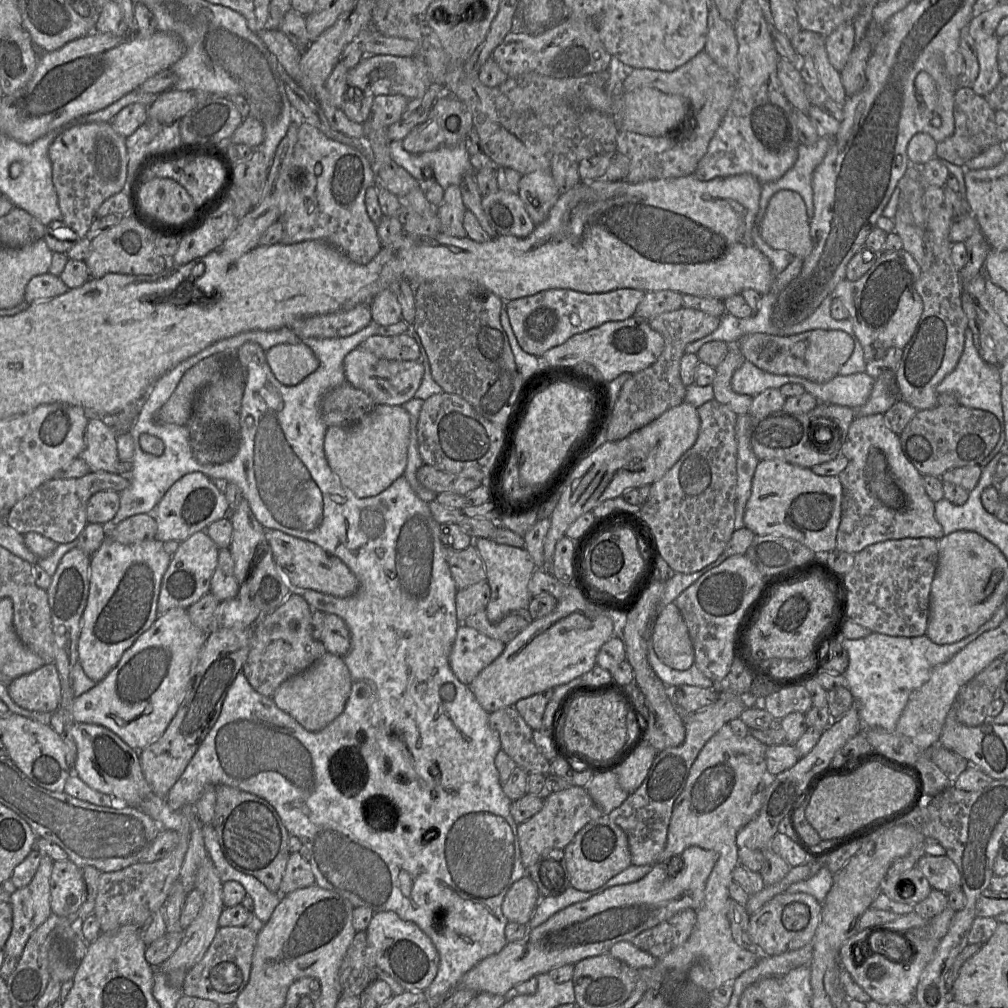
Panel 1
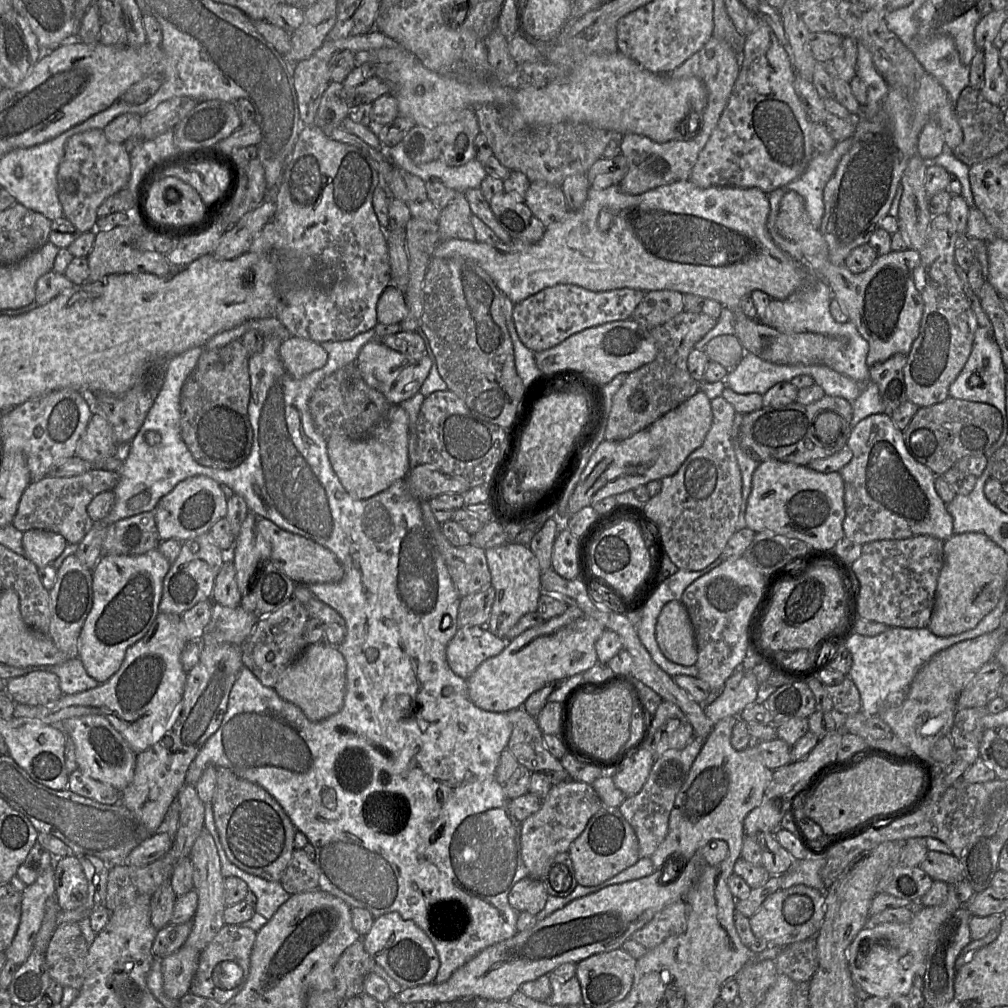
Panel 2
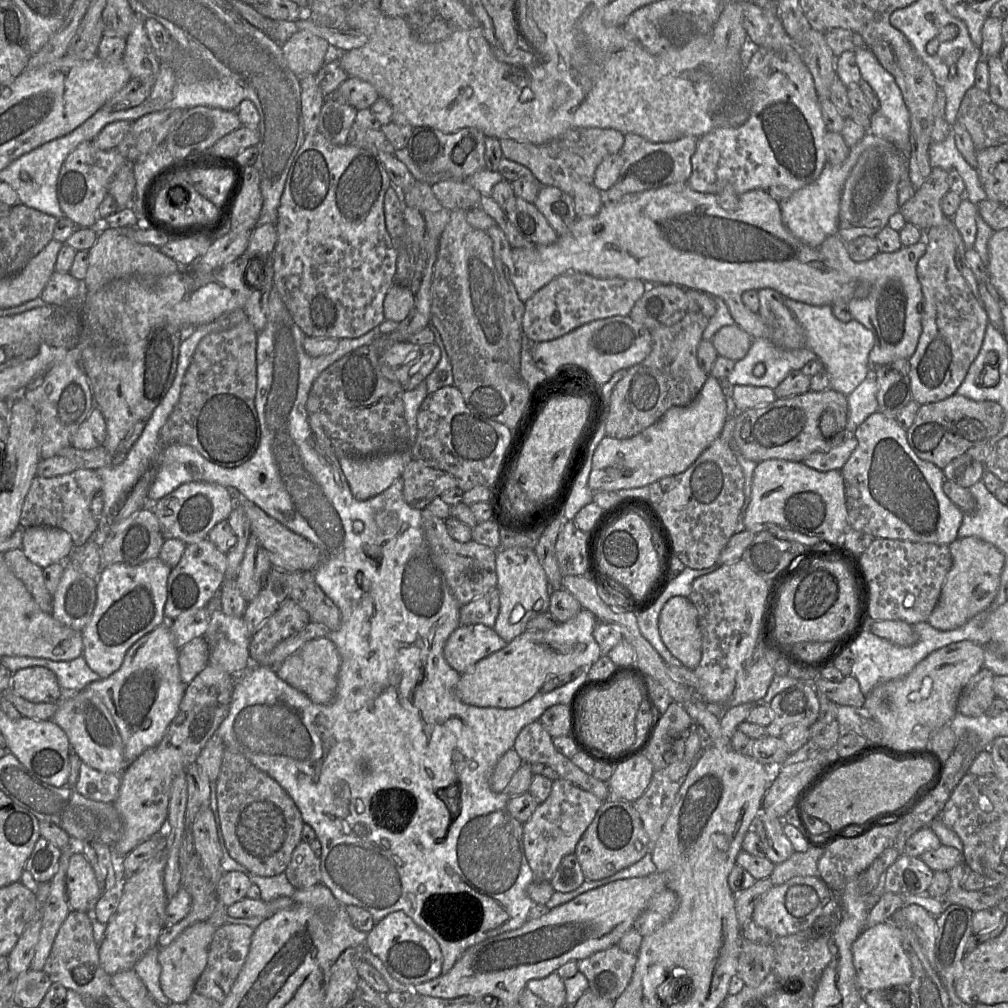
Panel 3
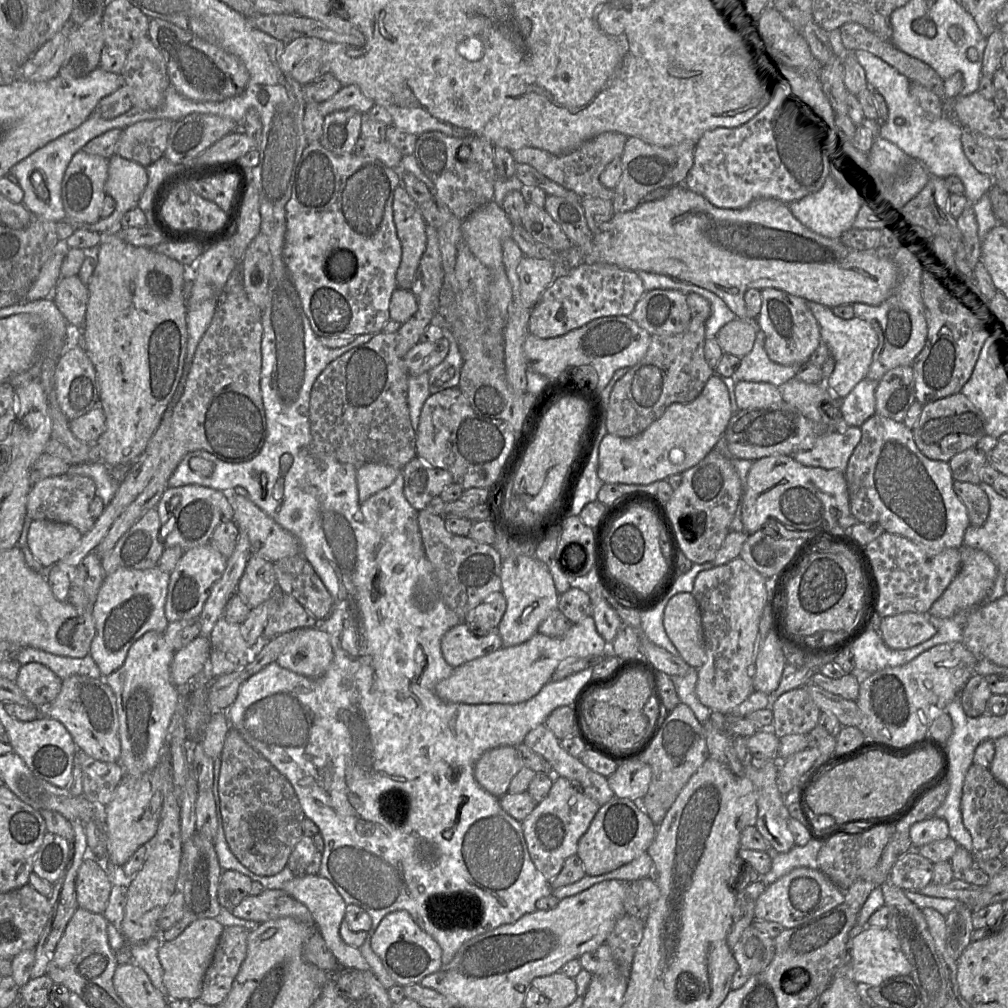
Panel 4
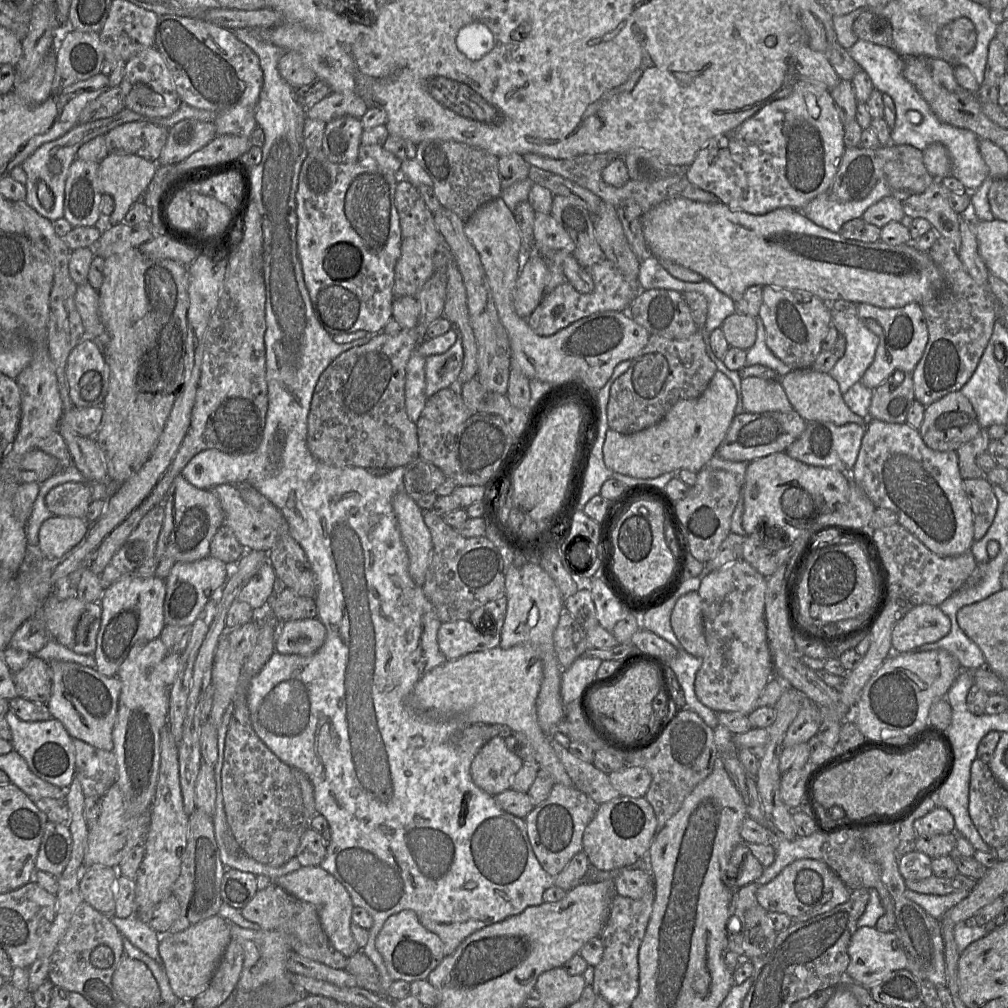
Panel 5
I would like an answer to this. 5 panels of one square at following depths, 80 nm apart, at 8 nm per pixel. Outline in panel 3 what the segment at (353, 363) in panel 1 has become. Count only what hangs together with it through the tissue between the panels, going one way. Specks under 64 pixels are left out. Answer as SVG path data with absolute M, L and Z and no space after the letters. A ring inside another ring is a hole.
M400 342L387 348L380 357L385 377L399 382L404 391L413 390L433 371L441 359L438 344L415 345Z

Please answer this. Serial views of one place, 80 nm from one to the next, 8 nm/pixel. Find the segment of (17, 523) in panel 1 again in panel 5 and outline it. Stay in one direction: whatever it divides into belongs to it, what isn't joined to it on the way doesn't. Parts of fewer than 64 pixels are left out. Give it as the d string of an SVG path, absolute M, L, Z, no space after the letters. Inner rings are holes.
M67 482L55 486L45 496L48 510L58 517L79 517L86 519L91 503L90 485L81 482Z

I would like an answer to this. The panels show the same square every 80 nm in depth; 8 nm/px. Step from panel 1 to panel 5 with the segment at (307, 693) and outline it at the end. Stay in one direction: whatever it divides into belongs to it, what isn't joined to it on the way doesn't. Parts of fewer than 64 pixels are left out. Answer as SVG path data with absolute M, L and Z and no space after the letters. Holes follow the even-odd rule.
M318 619L287 621L280 624L275 650L284 655L310 656L324 644L326 630Z

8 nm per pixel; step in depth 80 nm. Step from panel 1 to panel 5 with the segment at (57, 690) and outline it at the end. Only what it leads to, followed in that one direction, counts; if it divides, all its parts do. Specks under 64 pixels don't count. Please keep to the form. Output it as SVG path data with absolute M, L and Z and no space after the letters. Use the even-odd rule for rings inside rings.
M33 656L14 674L19 696L37 703L47 704L52 693L52 671L47 661Z

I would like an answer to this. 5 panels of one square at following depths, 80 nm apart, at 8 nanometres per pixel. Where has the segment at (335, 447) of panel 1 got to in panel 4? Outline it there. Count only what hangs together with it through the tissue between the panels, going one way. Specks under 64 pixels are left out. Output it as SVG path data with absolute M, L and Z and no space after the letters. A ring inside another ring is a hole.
M368 463L357 467L356 482L360 501L390 486L402 470L382 463Z

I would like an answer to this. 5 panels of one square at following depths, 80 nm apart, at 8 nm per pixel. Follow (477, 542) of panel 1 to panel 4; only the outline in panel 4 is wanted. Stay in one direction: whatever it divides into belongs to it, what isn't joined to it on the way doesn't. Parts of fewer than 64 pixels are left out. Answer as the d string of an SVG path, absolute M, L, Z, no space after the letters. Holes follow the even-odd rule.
M510 555L501 566L501 593L506 599L506 611L497 631L502 638L503 647L522 644L538 633L538 627L558 607L559 594L547 567L533 556Z

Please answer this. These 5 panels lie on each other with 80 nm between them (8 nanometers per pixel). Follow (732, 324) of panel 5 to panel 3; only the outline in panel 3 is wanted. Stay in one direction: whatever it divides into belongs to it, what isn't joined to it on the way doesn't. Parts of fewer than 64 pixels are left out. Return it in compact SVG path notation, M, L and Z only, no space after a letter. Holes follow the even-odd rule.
M734 324L721 328L710 341L718 356L737 362L746 356L753 339L738 325Z

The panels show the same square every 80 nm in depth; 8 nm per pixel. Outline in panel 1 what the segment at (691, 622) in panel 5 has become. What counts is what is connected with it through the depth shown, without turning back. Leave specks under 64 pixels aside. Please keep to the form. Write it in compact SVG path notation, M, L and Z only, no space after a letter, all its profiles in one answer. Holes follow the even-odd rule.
M674 602L661 609L652 627L652 645L659 660L674 670L688 670L694 663L694 649L679 608Z

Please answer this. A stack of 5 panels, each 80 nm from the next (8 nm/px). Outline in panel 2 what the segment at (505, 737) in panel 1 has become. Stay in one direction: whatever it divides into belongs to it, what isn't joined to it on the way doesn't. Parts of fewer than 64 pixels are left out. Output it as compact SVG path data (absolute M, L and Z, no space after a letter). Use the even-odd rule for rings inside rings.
M523 707L508 711L513 730L507 748L518 761L532 773L542 771L562 772L560 760L553 757L545 748L543 733L536 718L530 716Z

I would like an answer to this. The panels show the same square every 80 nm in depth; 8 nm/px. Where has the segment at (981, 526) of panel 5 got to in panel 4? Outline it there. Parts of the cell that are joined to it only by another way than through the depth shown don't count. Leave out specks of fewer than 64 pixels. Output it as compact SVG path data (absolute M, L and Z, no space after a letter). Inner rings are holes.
M954 480L953 489L966 506L970 524L982 526L989 515L990 504L987 494L978 484Z

